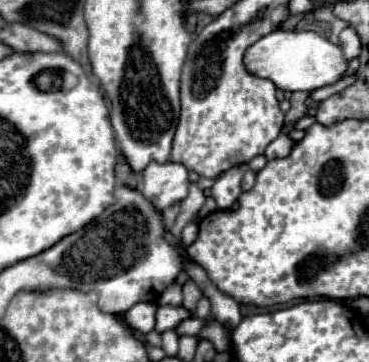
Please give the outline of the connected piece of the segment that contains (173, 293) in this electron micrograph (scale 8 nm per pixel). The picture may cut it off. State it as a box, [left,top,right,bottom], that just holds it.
[158,283,182,307]

